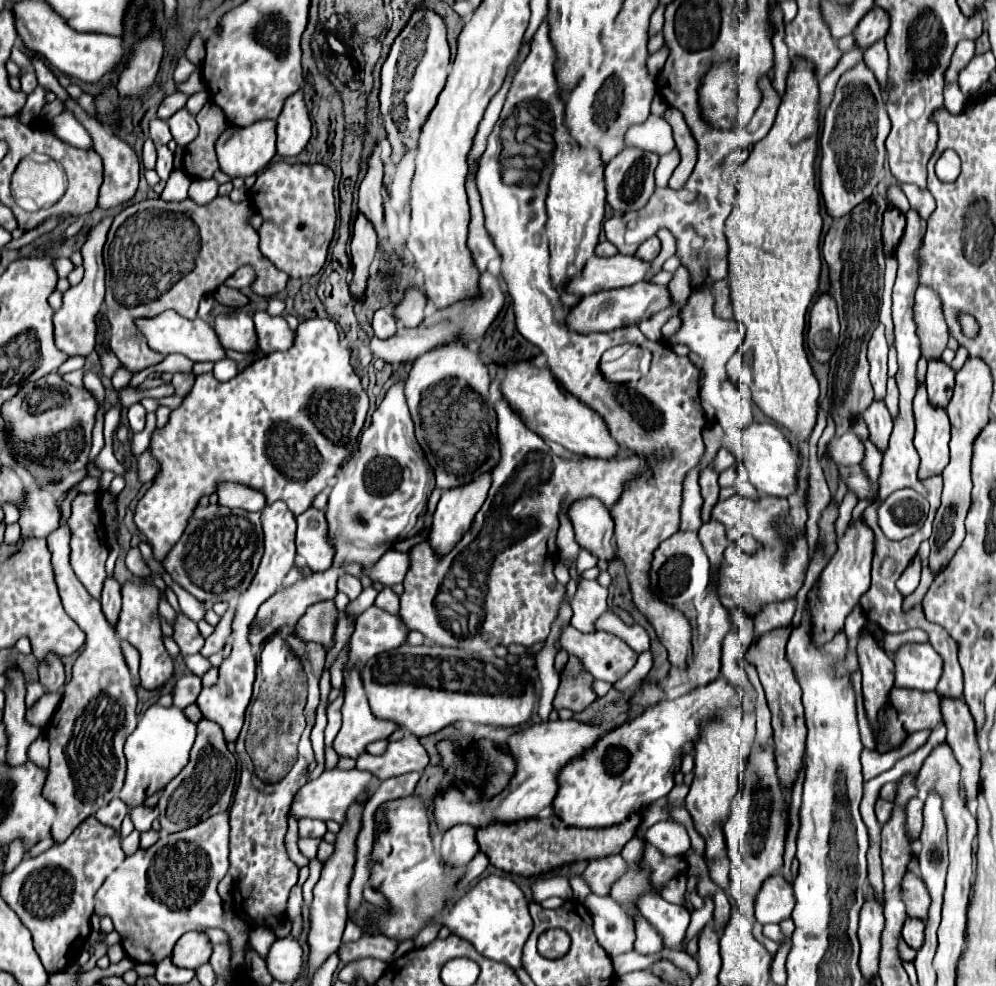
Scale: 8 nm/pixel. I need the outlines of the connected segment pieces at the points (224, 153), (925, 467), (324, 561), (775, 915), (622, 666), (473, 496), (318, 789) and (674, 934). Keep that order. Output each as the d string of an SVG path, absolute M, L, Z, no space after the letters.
M256 121L248 127L228 127L224 135L216 141L216 155L220 171L226 173L230 179L234 177L248 177L262 171L268 161L276 155L276 121Z
M918 387L914 397L914 417L916 417L916 437L914 447L920 453L920 479L940 475L948 465L948 441L950 441L950 421L944 409L930 405L926 387Z
M308 509L296 517L298 531L296 531L296 551L304 557L306 565L320 573L328 571L332 565L334 549L328 543L328 523L320 509Z
M780 873L770 875L764 881L764 887L760 887L760 895L756 895L756 921L762 925L780 923L790 917L794 903L794 891L784 877Z
M568 625L568 627L562 631L558 645L560 645L560 649L566 651L568 655L576 655L576 657L584 663L584 667L586 667L596 679L604 679L604 681L610 681L610 683L616 683L618 679L622 679L622 677L636 665L636 659L638 659L638 655L636 655L622 639L618 639L616 635L604 633L604 631L580 633L580 631L574 629L572 625Z
M478 475L472 483L466 483L464 487L454 487L452 491L444 491L438 507L434 511L434 521L432 521L432 531L430 531L430 545L436 549L436 553L444 555L448 553L460 539L462 535L470 529L474 515L480 511L486 495L490 489L490 475Z
M326 769L318 779L310 779L308 783L304 783L300 787L300 791L296 793L296 797L292 801L290 817L294 817L296 821L300 821L304 817L312 817L312 819L320 819L320 821L334 819L334 821L342 823L348 805L354 803L364 793L364 789L374 793L376 787L378 787L378 781L368 771L358 771L358 769L350 769L350 771Z
M656 891L642 895L638 899L638 907L640 913L648 919L648 923L652 923L652 927L656 927L656 931L664 935L664 947L686 951L682 937L690 921L686 907L678 907L664 901Z

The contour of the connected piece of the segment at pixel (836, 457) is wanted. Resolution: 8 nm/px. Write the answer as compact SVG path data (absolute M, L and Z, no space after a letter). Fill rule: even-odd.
M854 431L834 437L826 449L830 461L836 465L858 465L864 457L864 443L854 435Z

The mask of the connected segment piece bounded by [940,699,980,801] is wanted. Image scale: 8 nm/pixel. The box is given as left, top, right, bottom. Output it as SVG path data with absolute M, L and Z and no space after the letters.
M940 699L942 723L946 725L946 741L962 767L962 793L966 801L974 801L980 789L980 749L976 743L974 719L962 699Z

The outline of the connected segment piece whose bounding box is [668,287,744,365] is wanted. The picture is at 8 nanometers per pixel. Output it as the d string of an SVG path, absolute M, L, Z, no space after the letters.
M698 287L692 291L692 295L688 297L680 317L682 317L682 327L680 331L668 339L670 345L674 343L684 343L690 347L690 351L694 351L698 357L704 359L704 363L710 365L726 365L728 359L736 353L738 345L744 341L744 331L736 321L728 321L728 319L718 319L714 315L714 299L710 293L710 287Z

